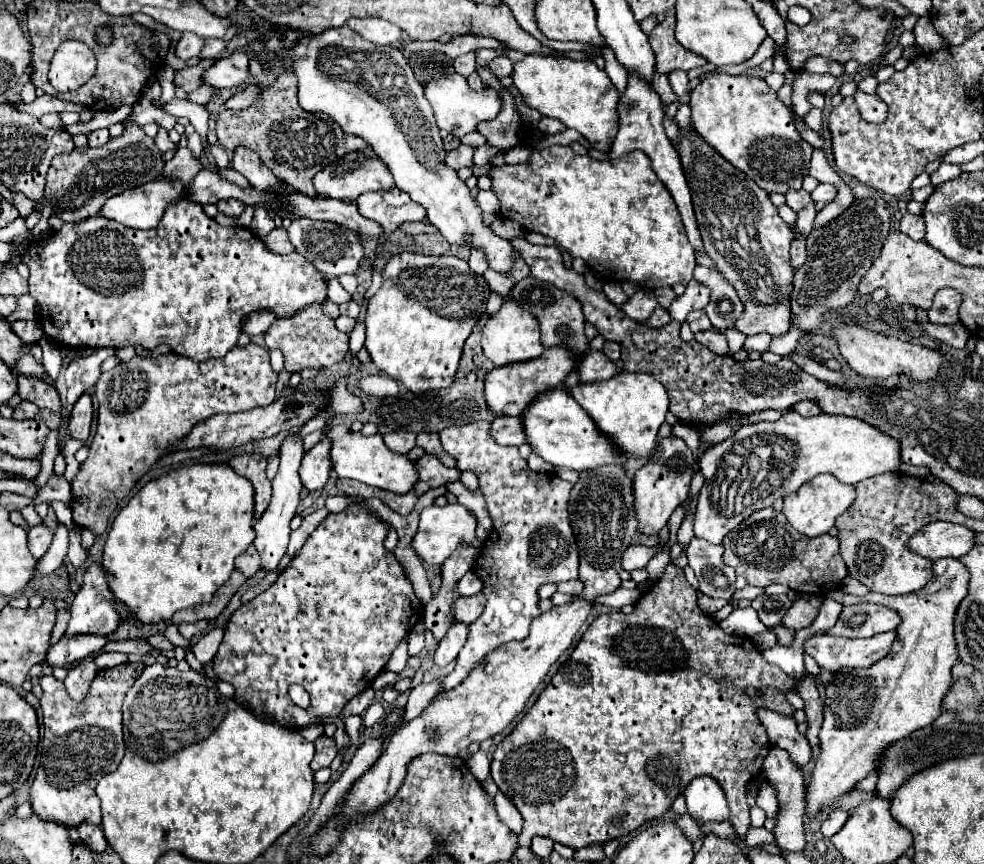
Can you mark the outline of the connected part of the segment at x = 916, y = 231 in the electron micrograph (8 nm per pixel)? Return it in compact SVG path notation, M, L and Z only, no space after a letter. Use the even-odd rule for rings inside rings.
M905 213L899 221L899 229L901 233L909 235L911 239L925 239L925 221L921 215L913 215L913 213Z

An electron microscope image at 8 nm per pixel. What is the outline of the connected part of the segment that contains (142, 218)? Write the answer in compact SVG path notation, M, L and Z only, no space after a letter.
M155 179L139 189L109 197L99 215L131 229L153 229L159 225L163 209L171 205L171 201L183 199L183 189L185 185L175 185L175 181Z

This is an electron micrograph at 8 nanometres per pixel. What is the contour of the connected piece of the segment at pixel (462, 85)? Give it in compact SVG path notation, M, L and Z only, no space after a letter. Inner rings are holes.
M459 73L447 75L443 79L429 81L427 87L425 87L425 97L427 97L427 101L431 103L431 107L435 111L437 127L445 129L445 131L451 131L459 139L465 137L471 131L475 131L479 123L495 119L499 115L499 111L501 111L501 95L499 95L499 91L495 91L491 87L485 87L485 89L481 89L477 93L467 85L467 79L461 77Z

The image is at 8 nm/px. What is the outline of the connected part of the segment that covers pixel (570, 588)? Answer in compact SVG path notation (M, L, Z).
M575 579L575 581L563 581L563 583L559 583L557 585L557 591L561 591L561 593L571 593L571 595L579 595L579 593L583 593L583 581L579 581L579 579Z

